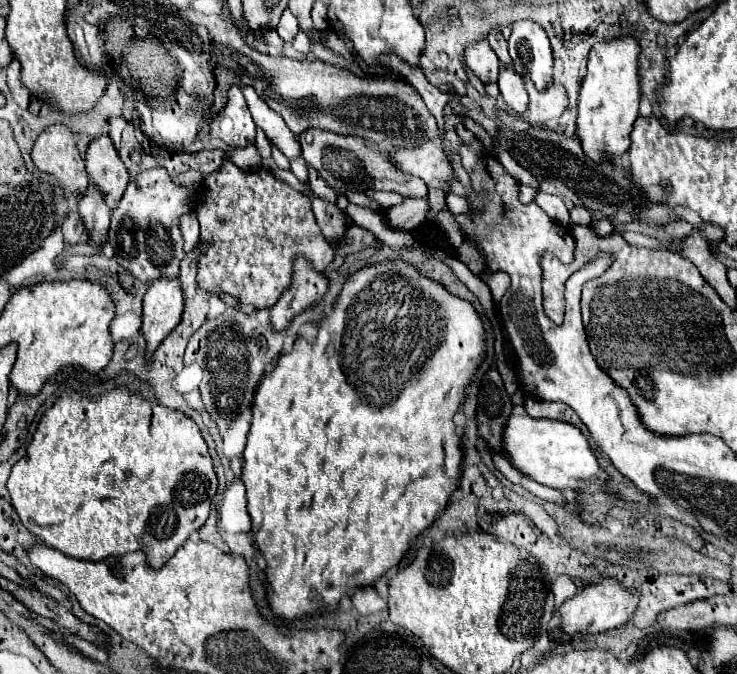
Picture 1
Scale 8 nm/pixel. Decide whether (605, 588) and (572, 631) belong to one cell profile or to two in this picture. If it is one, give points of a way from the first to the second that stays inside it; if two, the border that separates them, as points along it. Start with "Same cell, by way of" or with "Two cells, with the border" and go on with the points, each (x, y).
Same cell, by way of (589, 605)

